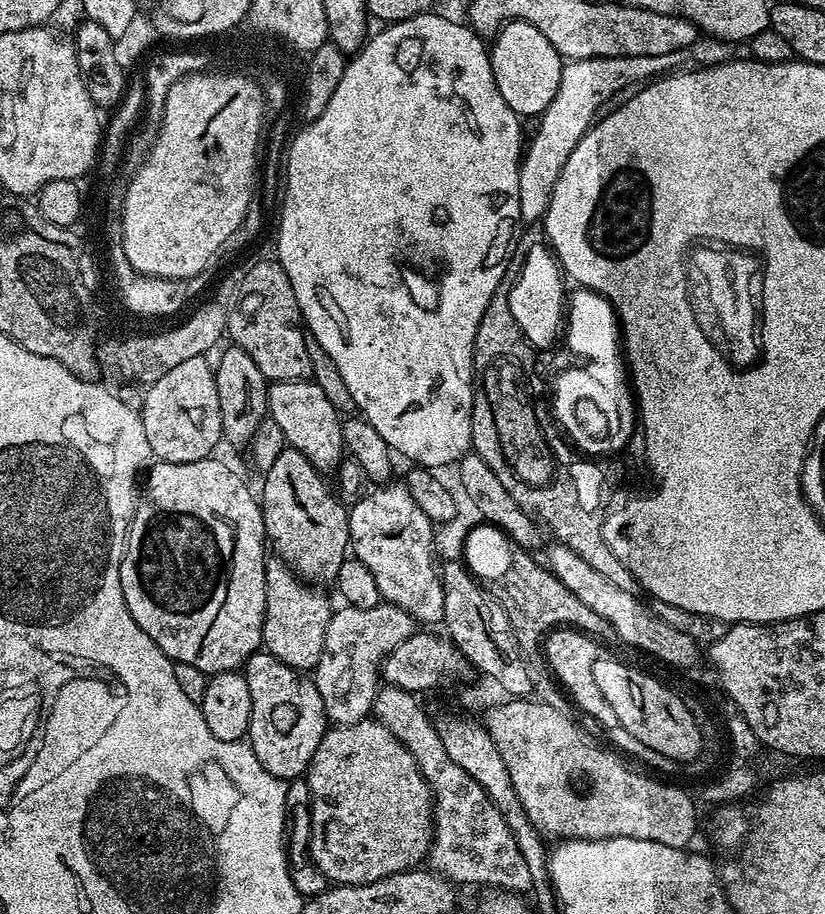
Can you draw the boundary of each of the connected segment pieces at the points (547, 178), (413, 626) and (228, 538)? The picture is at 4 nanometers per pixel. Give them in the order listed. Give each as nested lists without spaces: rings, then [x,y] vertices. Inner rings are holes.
[[[671,52],[657,56],[611,56],[567,61],[562,70],[562,78],[558,82],[558,94],[554,94],[554,102],[550,102],[550,106],[546,106],[546,110],[540,113],[540,125],[537,126],[532,141],[529,144],[527,141],[522,152],[518,174],[521,221],[543,221],[544,213],[550,206],[550,198],[554,194],[554,186],[558,182],[558,174],[562,174],[566,158],[574,154],[574,146],[578,146],[578,142],[601,115],[600,107],[607,100],[615,101],[618,90],[626,90],[626,86],[643,85],[669,70],[679,69],[684,58],[684,52]]]
[[[381,602],[370,610],[340,606],[335,609],[326,630],[326,642],[322,650],[322,658],[316,663],[314,679],[316,689],[322,694],[324,709],[333,725],[353,724],[365,719],[373,711],[376,694],[382,684],[382,665],[392,651],[406,638],[417,631],[417,621],[402,611],[396,604]]]
[[[209,458],[206,460],[199,460],[198,462],[186,462],[185,464],[166,464],[163,462],[156,462],[147,469],[148,472],[148,501],[141,503],[137,507],[136,515],[132,517],[132,525],[128,528],[128,539],[124,550],[124,557],[120,563],[120,581],[122,582],[122,594],[126,598],[126,606],[130,610],[130,614],[134,618],[134,622],[138,622],[138,626],[142,626],[142,630],[146,630],[146,634],[150,634],[150,638],[159,646],[167,655],[169,660],[177,664],[189,664],[190,666],[198,666],[198,670],[202,670],[206,674],[215,674],[217,672],[234,672],[243,669],[244,664],[249,658],[257,652],[261,647],[264,638],[264,611],[266,610],[266,570],[264,569],[266,563],[266,555],[264,556],[264,544],[266,548],[266,537],[264,535],[264,514],[260,506],[260,501],[251,492],[250,489],[244,485],[244,480],[232,468],[227,468],[222,461],[217,458]]]

